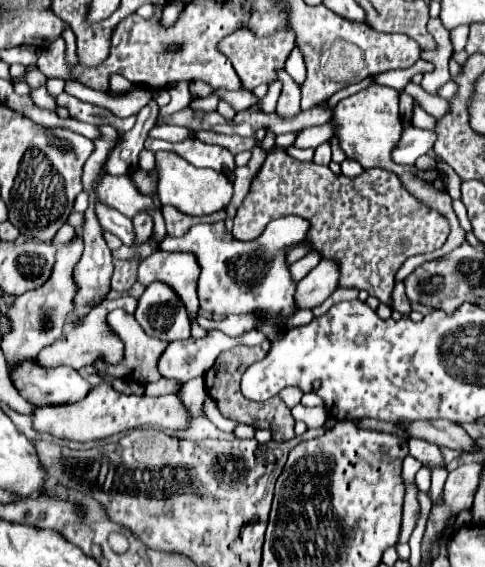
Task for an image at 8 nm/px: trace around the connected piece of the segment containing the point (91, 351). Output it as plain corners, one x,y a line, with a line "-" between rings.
120,296
120,298
116,298
116,300
108,300
108,298
102,300
94,310
90,310
90,314
82,320
80,326
76,326
76,328
72,328
72,330
68,328
68,330
62,334
60,340
56,340
54,344
46,346
46,348
38,354
36,364
38,364
40,368
70,366
70,368
74,368
74,370
80,370
80,368
84,368
86,364
92,364
96,358
104,358
106,362
120,362
120,358
122,358
120,340
116,338
116,334
112,334
112,332
106,328
106,322
104,322
106,314
108,314
110,310
114,310
114,308
124,308
126,312
134,314
134,310
136,310
136,298
132,298
132,296

